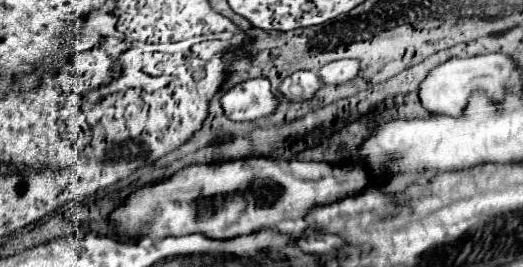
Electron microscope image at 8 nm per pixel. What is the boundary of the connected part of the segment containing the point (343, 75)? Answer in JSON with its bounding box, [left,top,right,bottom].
[319,59,361,83]

